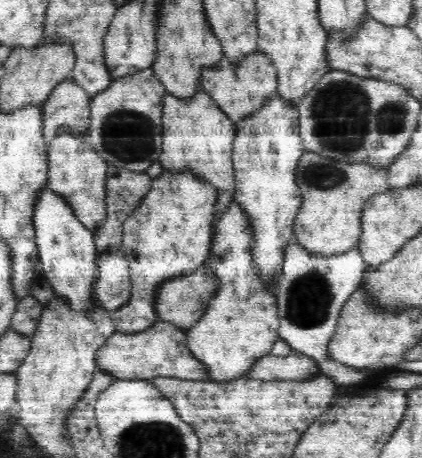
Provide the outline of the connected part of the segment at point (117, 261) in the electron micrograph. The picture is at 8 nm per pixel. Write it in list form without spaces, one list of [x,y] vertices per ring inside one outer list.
[[[113,249],[108,253],[101,253],[97,257],[97,275],[95,275],[95,298],[105,309],[116,310],[132,299],[132,278],[129,262],[123,252]]]

